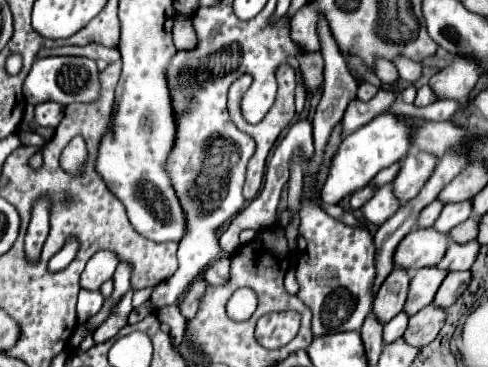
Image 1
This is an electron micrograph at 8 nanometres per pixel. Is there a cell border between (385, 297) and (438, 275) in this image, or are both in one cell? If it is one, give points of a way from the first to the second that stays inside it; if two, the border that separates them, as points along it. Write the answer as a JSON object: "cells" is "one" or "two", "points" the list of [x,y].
{"cells":"two","points":[[403,311],[403,309],[405,308],[406,298],[408,295],[412,274]]}

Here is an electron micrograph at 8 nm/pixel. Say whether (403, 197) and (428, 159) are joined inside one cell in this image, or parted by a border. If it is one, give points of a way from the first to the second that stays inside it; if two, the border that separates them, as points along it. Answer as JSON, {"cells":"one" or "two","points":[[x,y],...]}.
{"cells":"one","points":[[416,179]]}

